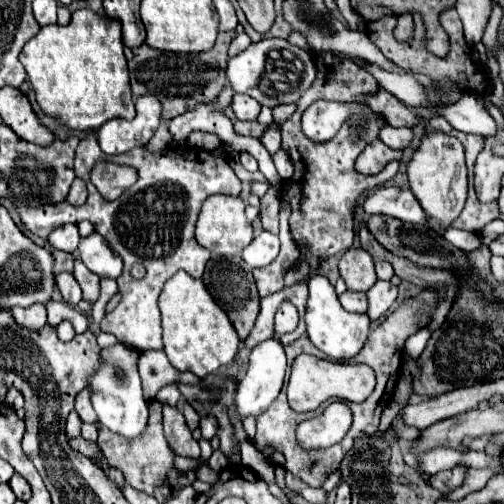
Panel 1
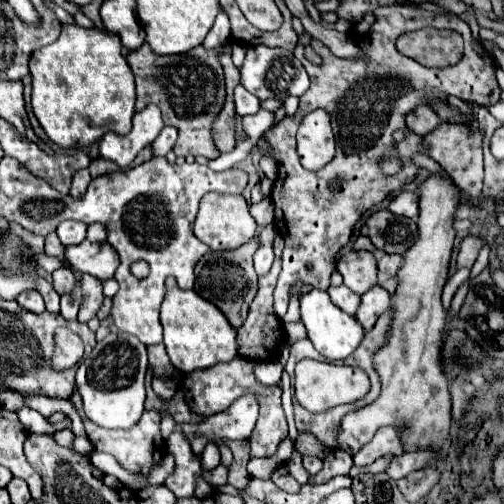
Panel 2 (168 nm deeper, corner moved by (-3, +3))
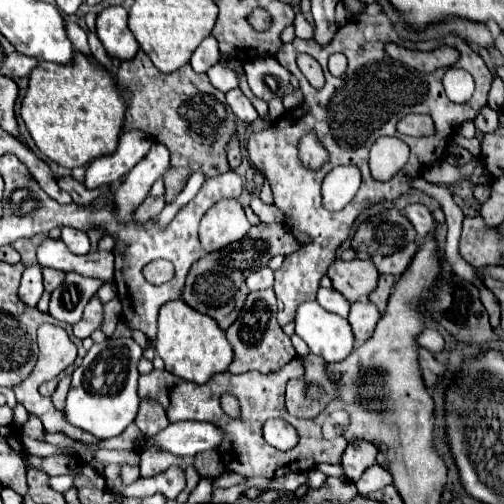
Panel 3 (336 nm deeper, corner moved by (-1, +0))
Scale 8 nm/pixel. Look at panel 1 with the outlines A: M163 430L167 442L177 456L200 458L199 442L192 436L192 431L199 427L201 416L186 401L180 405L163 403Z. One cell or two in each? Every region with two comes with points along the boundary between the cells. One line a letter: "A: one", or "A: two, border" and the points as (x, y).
A: two, border (180, 405), (185, 423), (191, 431)

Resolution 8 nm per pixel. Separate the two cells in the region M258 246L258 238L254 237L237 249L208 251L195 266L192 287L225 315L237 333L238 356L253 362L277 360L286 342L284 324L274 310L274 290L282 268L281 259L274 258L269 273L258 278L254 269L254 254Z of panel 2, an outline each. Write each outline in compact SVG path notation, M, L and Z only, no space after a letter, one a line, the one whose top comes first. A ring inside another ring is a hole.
M254 237L237 249L210 250L195 266L195 281L192 289L203 299L216 305L235 330L241 328L244 323L249 305L258 289L258 276L254 269L254 254L258 246L258 238Z
M274 258L271 270L264 277L258 278L258 289L255 298L249 305L249 310L241 328L236 329L238 356L253 362L277 360L285 345L284 324L277 318L274 310L274 290L282 268L281 259Z

